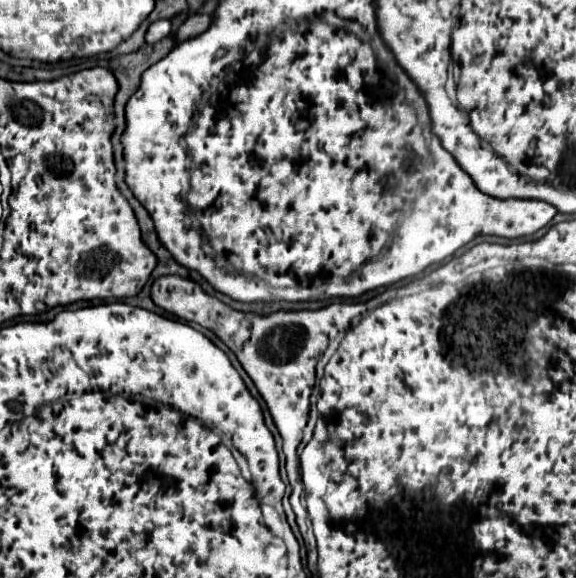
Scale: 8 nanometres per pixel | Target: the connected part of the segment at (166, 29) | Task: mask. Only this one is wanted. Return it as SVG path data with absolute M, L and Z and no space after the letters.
M162 19L162 21L156 21L152 23L152 27L148 27L146 31L146 43L156 43L164 37L168 37L172 33L172 23L168 19Z

